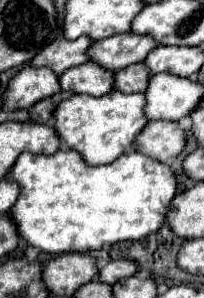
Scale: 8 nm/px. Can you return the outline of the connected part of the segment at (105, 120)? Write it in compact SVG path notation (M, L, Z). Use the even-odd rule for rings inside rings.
M110 91L102 97L92 95L74 95L64 99L54 115L54 129L62 137L68 149L76 149L90 165L112 163L118 159L126 149L132 147L136 137L148 123L144 113L146 95L144 93L122 93Z

